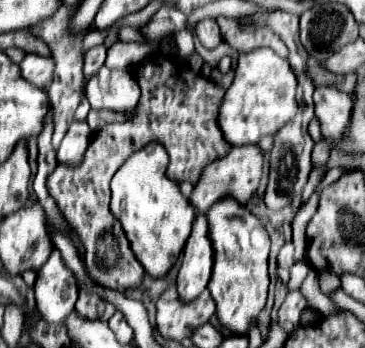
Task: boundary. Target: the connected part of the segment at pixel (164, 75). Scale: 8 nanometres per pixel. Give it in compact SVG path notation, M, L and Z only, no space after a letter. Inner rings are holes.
M156 55L154 63L144 61L136 73L142 87L142 101L138 103L134 117L124 127L108 125L96 131L84 161L76 167L58 165L48 179L50 195L84 243L84 265L88 275L94 281L112 287L112 271L116 271L116 291L122 293L126 289L142 287L144 267L134 257L118 219L110 213L110 179L118 167L142 145L160 141L170 155L170 179L176 179L178 183L196 183L206 165L230 151L230 143L222 137L222 129L218 127L218 109L224 99L222 87L202 75L194 75L180 57L172 59Z

